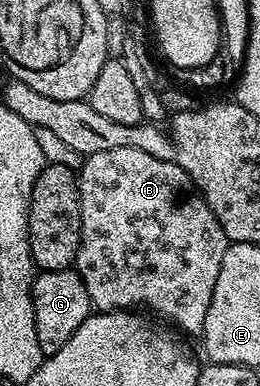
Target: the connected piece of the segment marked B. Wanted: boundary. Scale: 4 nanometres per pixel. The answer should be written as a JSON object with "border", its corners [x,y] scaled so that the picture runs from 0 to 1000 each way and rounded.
{"border":[[[519,378],[388,389],[327,402],[312,420],[315,440],[296,443],[296,456],[315,627],[300,635],[285,689],[308,725],[323,725],[323,746],[338,746],[350,795],[377,808],[504,798],[596,803],[577,808],[627,813],[608,819],[688,858],[773,868],[877,622],[746,469],[658,412],[604,409]]]}

